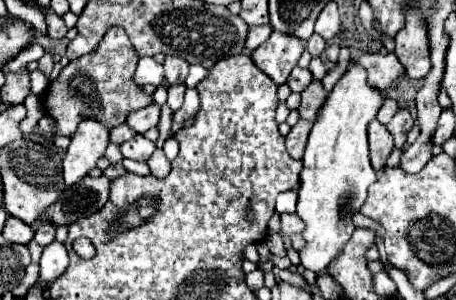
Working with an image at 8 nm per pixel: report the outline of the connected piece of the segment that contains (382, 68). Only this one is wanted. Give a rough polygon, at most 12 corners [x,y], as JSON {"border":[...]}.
{"border":[[361,54],[349,62],[367,70],[367,82],[383,92],[403,74],[391,54]]}

